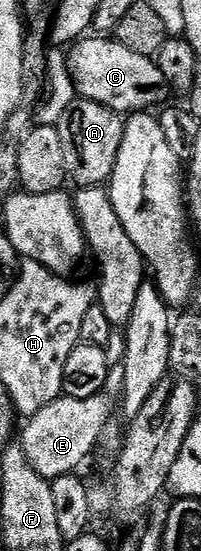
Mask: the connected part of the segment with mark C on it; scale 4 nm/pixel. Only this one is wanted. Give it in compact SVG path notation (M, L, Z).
M85 37L70 50L67 59L78 98L97 101L120 113L147 113L158 103L167 103L169 88L158 62L127 49L114 38Z

